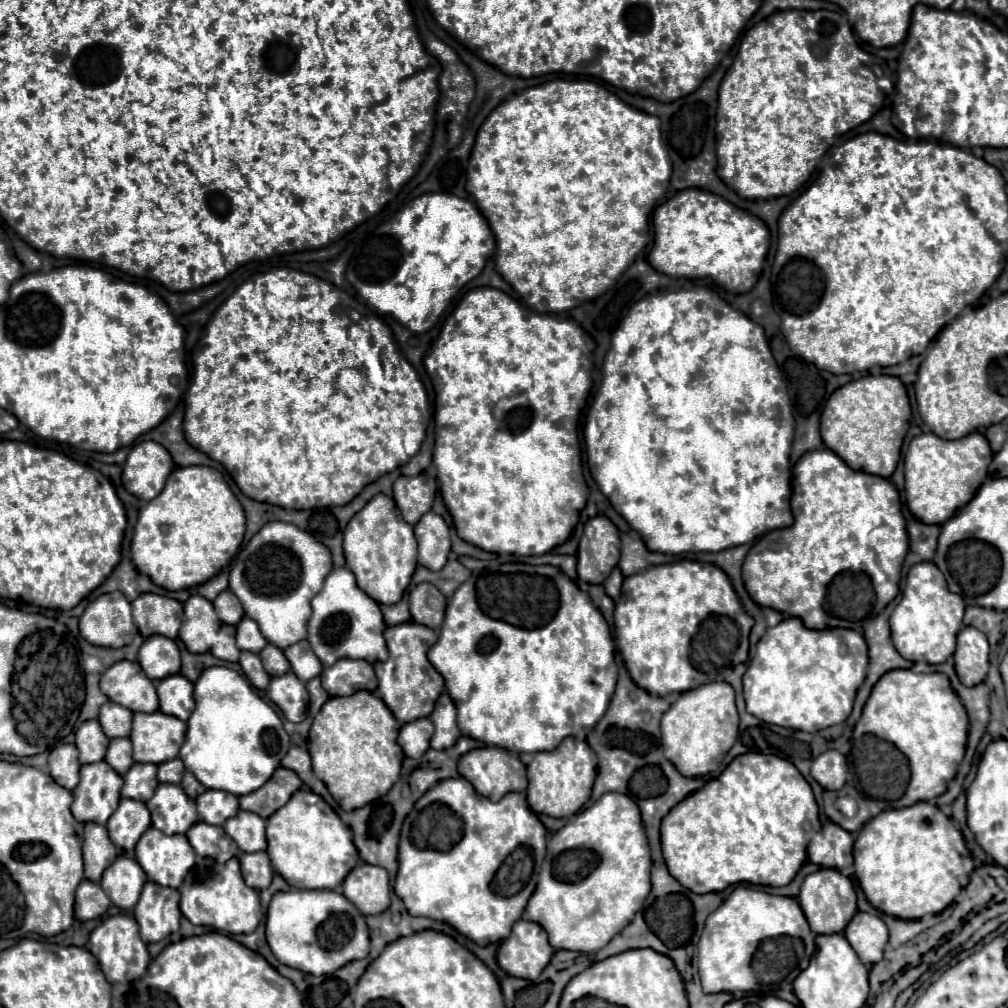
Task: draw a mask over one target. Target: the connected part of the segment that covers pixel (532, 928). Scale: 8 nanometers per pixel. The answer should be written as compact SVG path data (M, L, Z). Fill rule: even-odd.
M520 919L498 949L498 965L512 977L534 981L550 963L552 953L546 931L538 923Z

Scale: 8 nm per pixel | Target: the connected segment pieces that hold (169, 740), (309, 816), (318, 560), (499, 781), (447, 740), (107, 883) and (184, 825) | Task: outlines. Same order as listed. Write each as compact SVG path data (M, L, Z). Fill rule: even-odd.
M162 711L134 713L132 733L130 733L130 741L134 745L134 761L136 763L156 763L158 765L158 763L176 759L178 751L184 743L184 735L186 735L186 723L180 721L178 717L166 715Z
M310 789L296 791L286 803L286 807L280 807L274 815L270 815L270 819L266 821L266 837L268 837L266 853L270 857L274 871L296 889L336 889L358 863L358 849L352 841L352 831L340 821L334 809Z
M272 521L266 523L238 553L230 569L230 591L240 599L244 613L258 623L268 643L286 649L306 639L306 619L310 619L310 595L314 595L314 591L322 587L322 579L326 579L326 571L330 571L330 567L330 551L326 551L326 547L322 547L322 543L318 543L312 535L298 531L298 527L294 527L292 523Z
M482 747L482 749L468 751L458 761L458 773L464 779L468 779L474 785L474 789L480 795L488 797L490 801L498 801L510 791L524 791L528 785L524 763L518 759L518 755L514 755L506 749L500 749L500 747Z
M446 691L438 697L438 703L436 703L430 719L434 723L434 735L430 739L430 747L438 749L438 751L452 747L458 741L460 731L458 731L458 725L456 725L454 701L450 699L450 695Z
M118 857L102 875L100 887L106 891L110 901L126 911L132 911L142 887L146 883L146 873L134 859L128 857Z
M158 785L154 797L146 801L146 807L152 815L152 827L166 835L186 833L198 821L196 803L182 791L180 785Z

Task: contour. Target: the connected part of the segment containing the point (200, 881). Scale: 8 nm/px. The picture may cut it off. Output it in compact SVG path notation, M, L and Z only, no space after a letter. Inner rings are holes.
M198 857L194 869L190 869L190 873L186 875L186 879L178 891L182 897L180 911L194 925L208 925L208 927L238 935L238 933L252 933L262 919L258 891L254 891L254 889L246 887L246 883L242 883L242 873L240 873L236 857L226 863Z

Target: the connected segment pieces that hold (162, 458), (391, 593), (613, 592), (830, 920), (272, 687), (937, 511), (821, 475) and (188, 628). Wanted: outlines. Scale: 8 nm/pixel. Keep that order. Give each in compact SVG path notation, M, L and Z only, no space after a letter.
M140 441L126 457L122 485L138 499L150 501L154 495L158 495L158 491L162 491L172 469L174 461L160 443Z
M378 493L362 511L358 511L344 531L346 567L354 571L358 587L378 603L398 603L410 585L416 563L416 539L410 523L406 523L392 497Z
M616 567L616 569L612 569L612 573L610 573L610 577L604 581L604 589L606 589L606 595L610 597L610 599L618 599L618 595L620 595L620 585L622 585L622 573L620 573L620 569Z
M818 869L816 873L810 873L800 887L798 903L810 923L810 929L818 935L842 933L846 929L846 923L856 913L856 893L852 881L834 869Z
M288 671L282 677L274 677L268 685L268 697L280 707L284 717L292 723L304 721L308 711L308 691L304 683Z
M974 431L962 439L956 439L956 441L938 439L938 435L934 435L934 433L922 433L922 435L914 437L910 441L908 453L904 457L905 493L908 509L912 511L914 517L918 517L920 521L924 521L928 525L942 525L976 495L978 487L982 485L982 481L988 475L990 461L992 461L990 445L988 445L986 437L980 435L978 431Z
M830 449L808 451L794 465L790 507L794 515L794 525L762 535L744 559L742 581L754 603L776 609L782 615L798 617L808 629L824 629L824 593L836 573L842 573L844 569L854 569L854 573L866 573L870 579L874 601L870 601L872 607L866 607L870 611L866 615L880 613L898 595L900 571L908 553L908 533L900 507L900 495L892 481L850 469Z
M192 595L184 603L184 619L180 627L180 639L190 653L206 653L214 643L214 635L220 629L220 619L208 599Z

